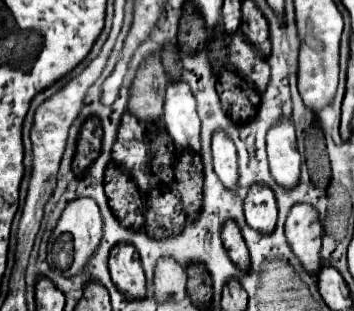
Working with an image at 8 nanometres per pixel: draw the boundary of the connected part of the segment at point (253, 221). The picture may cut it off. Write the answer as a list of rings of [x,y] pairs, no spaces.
[[[254,185],[244,199],[244,213],[246,223],[252,229],[258,229],[260,233],[272,233],[278,217],[274,193],[264,185]]]

